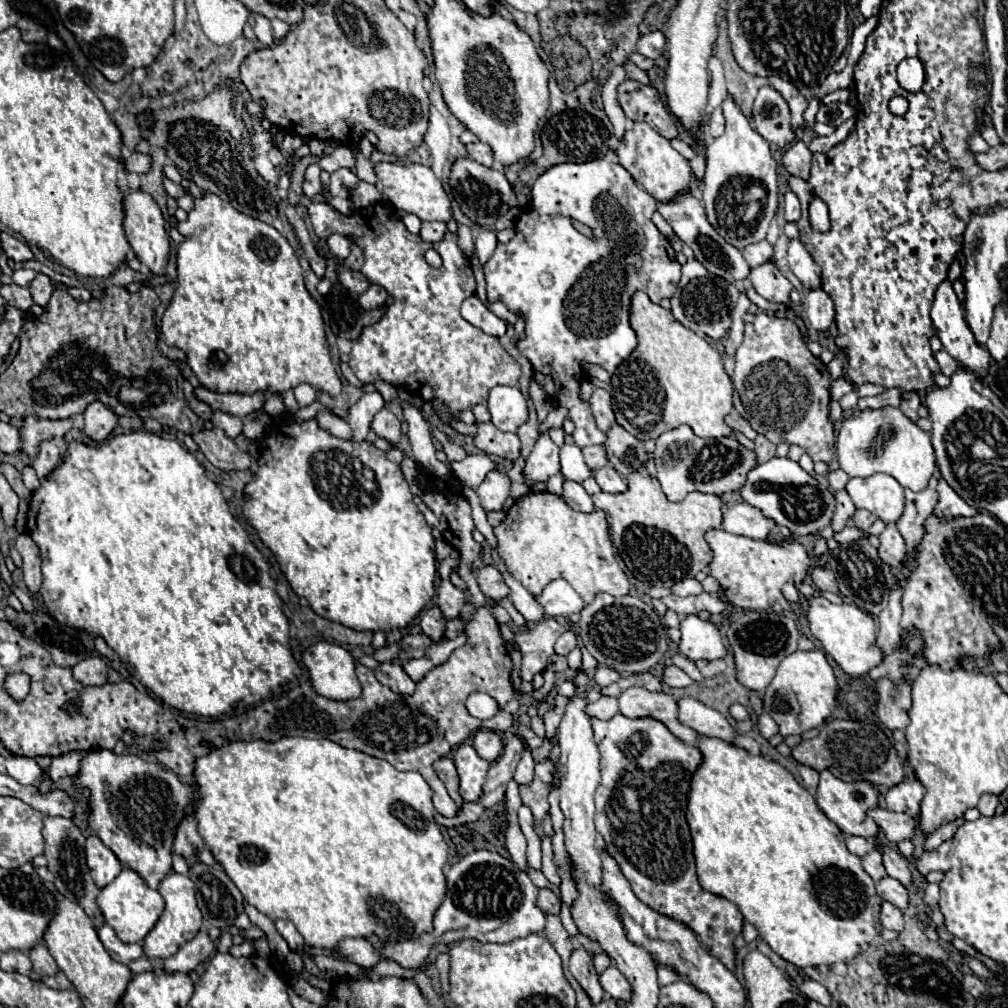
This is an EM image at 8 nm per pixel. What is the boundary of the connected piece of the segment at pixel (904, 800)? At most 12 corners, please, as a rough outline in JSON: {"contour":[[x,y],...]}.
{"contour":[[904,780],[884,794],[888,810],[918,816],[926,788]]}

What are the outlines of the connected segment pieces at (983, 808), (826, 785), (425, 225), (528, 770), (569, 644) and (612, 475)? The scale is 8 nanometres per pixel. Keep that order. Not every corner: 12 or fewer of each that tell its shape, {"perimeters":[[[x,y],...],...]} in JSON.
{"perimeters":[[[984,794],[978,802],[982,816],[994,816],[998,796]],[[820,772],[816,804],[848,836],[872,838],[878,792]],[[422,222],[424,242],[438,242],[446,232],[444,222]],[[526,746],[514,774],[518,784],[528,784],[534,776],[534,760]],[[570,630],[558,638],[556,654],[566,656],[578,646]],[[612,466],[592,470],[604,492],[624,492],[626,480]]]}

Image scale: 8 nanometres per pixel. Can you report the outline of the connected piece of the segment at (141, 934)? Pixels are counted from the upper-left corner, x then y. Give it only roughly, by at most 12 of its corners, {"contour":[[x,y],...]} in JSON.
{"contour":[[130,868],[100,890],[98,906],[122,942],[142,944],[164,910]]}

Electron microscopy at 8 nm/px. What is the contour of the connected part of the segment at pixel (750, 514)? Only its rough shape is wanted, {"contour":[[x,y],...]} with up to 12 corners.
{"contour":[[746,502],[726,508],[726,532],[766,540],[772,520]]}

